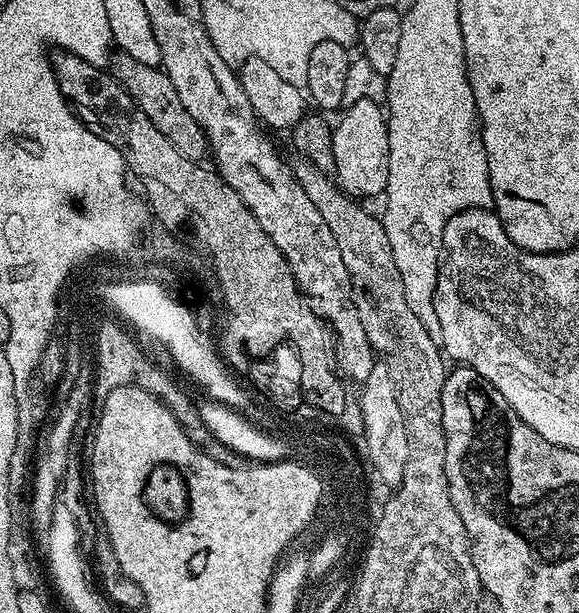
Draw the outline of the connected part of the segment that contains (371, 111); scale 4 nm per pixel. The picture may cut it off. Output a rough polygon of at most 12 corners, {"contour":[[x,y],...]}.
{"contour":[[349,104],[332,127],[333,174],[367,201],[388,185],[387,112]]}

